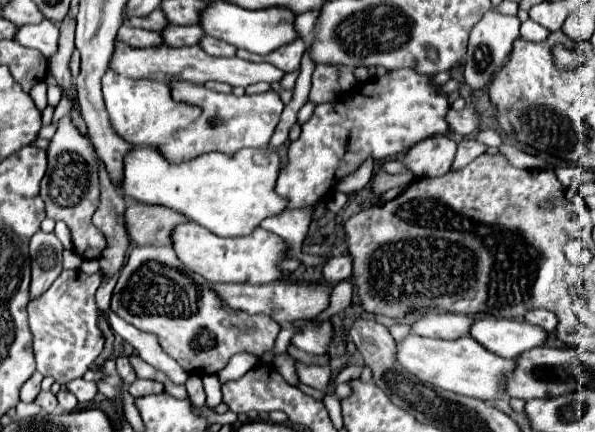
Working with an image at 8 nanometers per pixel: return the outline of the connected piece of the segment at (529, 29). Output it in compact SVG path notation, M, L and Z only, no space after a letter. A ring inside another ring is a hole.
M531 19L521 23L521 37L527 41L543 41L547 35L549 35L549 31Z

